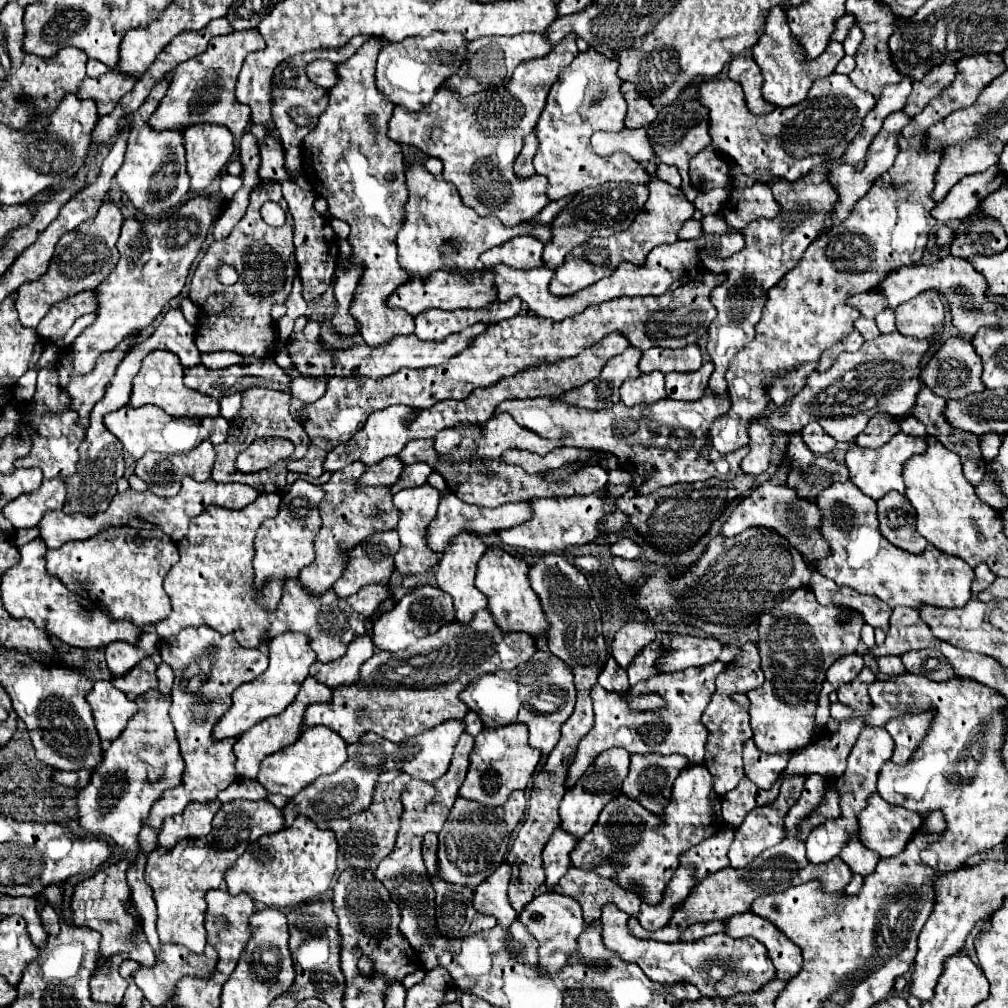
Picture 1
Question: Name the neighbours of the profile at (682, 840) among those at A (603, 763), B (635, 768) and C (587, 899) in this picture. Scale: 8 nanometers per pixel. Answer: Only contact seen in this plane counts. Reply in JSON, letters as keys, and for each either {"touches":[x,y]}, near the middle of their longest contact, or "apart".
{"A":{"touches":[598,816]},"B":{"touches":[666,802]},"C":{"touches":[582,868]}}

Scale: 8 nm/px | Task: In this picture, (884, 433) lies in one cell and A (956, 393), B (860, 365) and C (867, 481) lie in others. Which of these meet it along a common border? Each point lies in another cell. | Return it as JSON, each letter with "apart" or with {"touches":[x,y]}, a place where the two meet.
{"A":"apart","B":{"touches":[872,416]},"C":{"touches":[877,447]}}

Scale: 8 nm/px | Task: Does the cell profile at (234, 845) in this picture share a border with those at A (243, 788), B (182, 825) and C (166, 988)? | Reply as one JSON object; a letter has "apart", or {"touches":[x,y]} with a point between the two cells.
{"A":{"touches":[243,799]},"B":{"touches":[193,837]},"C":{"touches":[186,948]}}

